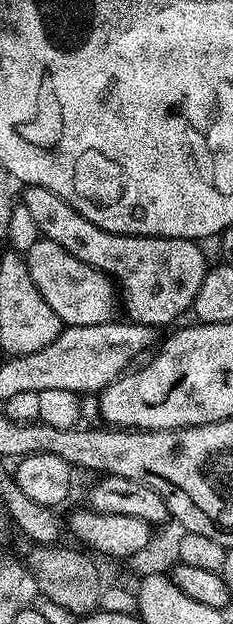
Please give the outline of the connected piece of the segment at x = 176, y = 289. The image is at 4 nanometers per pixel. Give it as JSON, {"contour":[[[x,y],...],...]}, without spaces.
{"contour":[[[27,185],[24,186],[23,192],[25,194],[22,197],[20,194],[19,197],[20,204],[27,207],[32,221],[38,227],[40,236],[44,240],[59,243],[59,247],[63,247],[63,251],[75,255],[75,259],[109,274],[114,282],[119,283],[123,290],[124,308],[125,305],[129,308],[128,320],[130,322],[160,327],[160,325],[171,324],[176,317],[181,317],[184,313],[188,314],[192,310],[193,300],[207,272],[205,253],[200,249],[197,241],[189,241],[185,237],[132,237],[122,233],[109,233],[103,227],[91,223],[91,219],[79,215],[79,211],[75,211],[75,207],[71,207],[63,199],[59,199],[59,195],[55,195],[55,191],[47,191],[47,187]]]}

